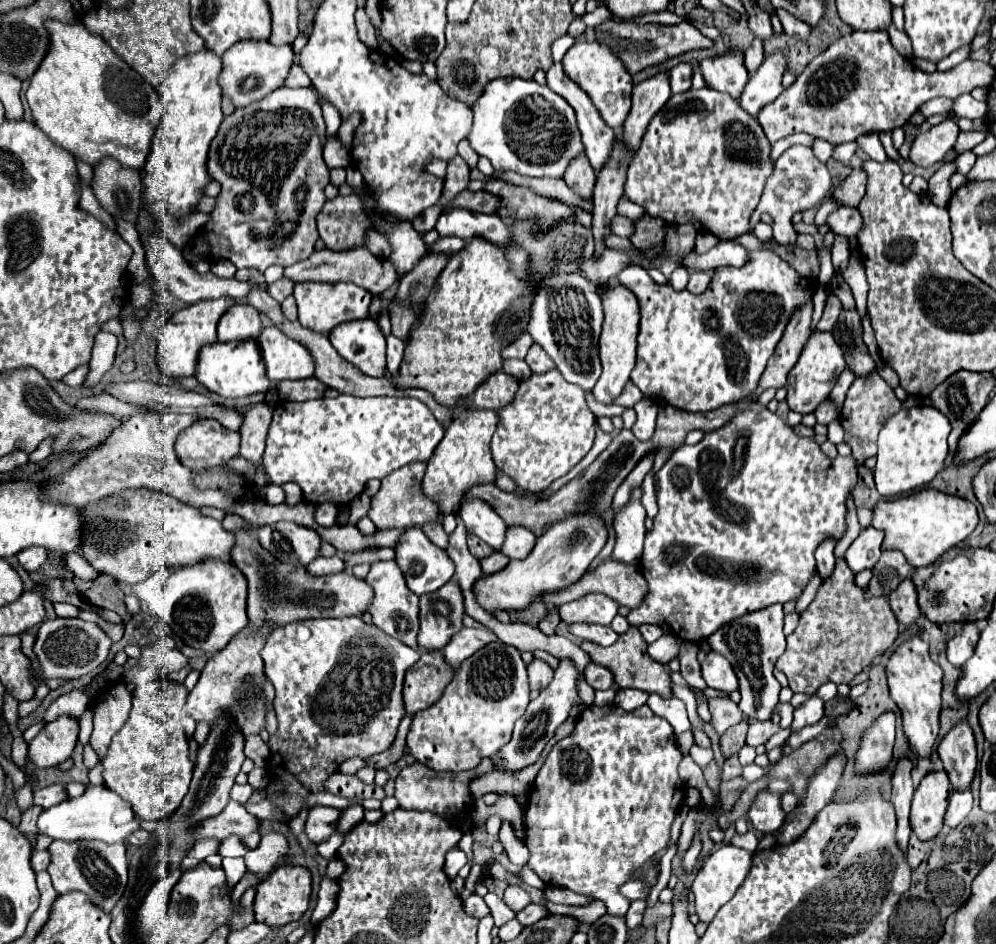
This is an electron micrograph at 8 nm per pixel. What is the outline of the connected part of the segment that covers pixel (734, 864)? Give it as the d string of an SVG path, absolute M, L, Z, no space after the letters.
M724 845L718 847L702 865L702 869L696 873L696 879L692 883L691 891L694 894L694 903L696 903L696 915L700 917L700 921L710 923L714 919L714 915L718 913L718 909L728 903L728 899L734 897L736 889L744 883L744 879L748 877L750 869L752 869L752 857L754 853L734 847L734 845Z

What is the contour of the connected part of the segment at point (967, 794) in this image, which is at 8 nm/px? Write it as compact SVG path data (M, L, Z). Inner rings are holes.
M964 789L964 791L954 791L950 797L950 805L946 811L946 819L944 825L946 827L956 827L972 809L972 791Z

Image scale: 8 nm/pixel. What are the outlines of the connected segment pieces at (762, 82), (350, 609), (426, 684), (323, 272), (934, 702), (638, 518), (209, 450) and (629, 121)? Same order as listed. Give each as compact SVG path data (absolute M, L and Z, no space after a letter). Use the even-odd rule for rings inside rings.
M774 53L762 61L756 75L750 77L750 81L746 83L746 87L738 99L740 107L748 115L756 117L756 113L760 113L760 109L764 105L772 103L784 91L782 89L784 67L786 67L786 57L782 53Z
M236 535L232 561L248 579L248 617L254 627L264 621L276 621L280 627L314 617L360 617L372 603L372 587L364 579L332 579L332 575L314 577L308 575L306 567L294 567L280 561L274 563L274 557L252 537Z
M440 651L436 653L422 653L422 657L408 669L404 677L404 711L406 715L416 715L418 711L430 707L434 701L440 699L444 687L452 681L454 673L444 663Z
M356 247L356 249L346 249L346 251L314 251L312 257L308 257L306 261L294 263L290 267L284 269L284 277L288 277L290 281L298 283L298 281L326 281L326 283L338 283L338 281L350 281L356 283L364 289L368 289L374 295L380 295L382 291L386 291L390 285L394 285L398 281L396 269L388 259L380 259L374 257L366 247Z
M916 635L914 639L908 639L898 647L898 651L890 657L886 665L888 673L888 687L890 695L896 701L896 705L902 711L904 719L904 731L912 745L912 749L924 757L930 759L938 733L940 733L940 709L942 709L942 669L938 663L934 663L928 655L928 641L924 635Z
M636 489L632 493L630 503L614 519L614 529L616 529L616 545L612 551L614 561L638 565L642 557L642 545L646 533L644 517L646 511L640 505L640 489Z
M204 419L180 433L176 453L192 471L219 466L240 451L240 433L226 429L218 421Z
M658 73L638 85L632 91L632 109L624 121L622 143L636 153L640 141L644 137L644 129L648 129L648 121L660 111L660 107L670 99L672 91L668 85L666 73Z

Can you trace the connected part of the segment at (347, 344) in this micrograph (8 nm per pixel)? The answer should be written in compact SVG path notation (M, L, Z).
M374 319L348 321L330 333L332 347L366 375L384 375L386 337Z

